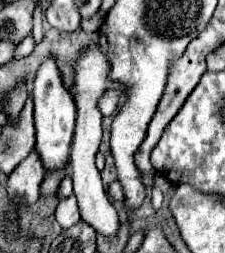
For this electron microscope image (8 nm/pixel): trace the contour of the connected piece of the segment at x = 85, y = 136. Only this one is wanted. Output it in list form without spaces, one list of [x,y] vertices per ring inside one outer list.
[[[91,44],[85,54],[79,58],[77,68],[75,68],[75,86],[73,86],[73,96],[77,104],[77,124],[75,124],[75,134],[71,142],[71,178],[73,178],[73,192],[79,202],[81,218],[91,224],[99,234],[103,236],[117,236],[119,230],[119,218],[117,212],[111,204],[111,200],[105,194],[105,188],[101,184],[101,174],[95,166],[95,154],[99,150],[101,142],[101,112],[97,110],[97,100],[103,96],[103,92],[109,88],[109,64],[105,60],[105,54],[97,44]]]

